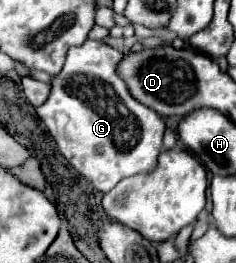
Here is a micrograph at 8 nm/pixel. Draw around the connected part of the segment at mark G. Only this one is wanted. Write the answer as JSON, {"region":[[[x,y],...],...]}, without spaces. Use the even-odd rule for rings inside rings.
{"region":[[[94,40],[70,48],[62,72],[52,78],[50,98],[36,108],[62,156],[100,192],[110,192],[122,178],[150,172],[164,138],[164,120],[136,102],[116,74],[122,56],[122,52]]]}

